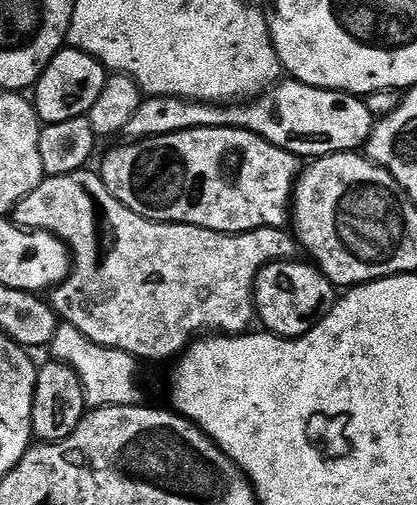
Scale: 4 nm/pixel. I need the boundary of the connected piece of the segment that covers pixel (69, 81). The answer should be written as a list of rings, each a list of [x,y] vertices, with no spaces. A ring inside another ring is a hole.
[[[73,48],[59,50],[46,71],[38,77],[38,85],[32,90],[32,101],[38,114],[38,121],[45,124],[89,115],[90,109],[104,90],[107,77],[106,67],[83,50]]]

